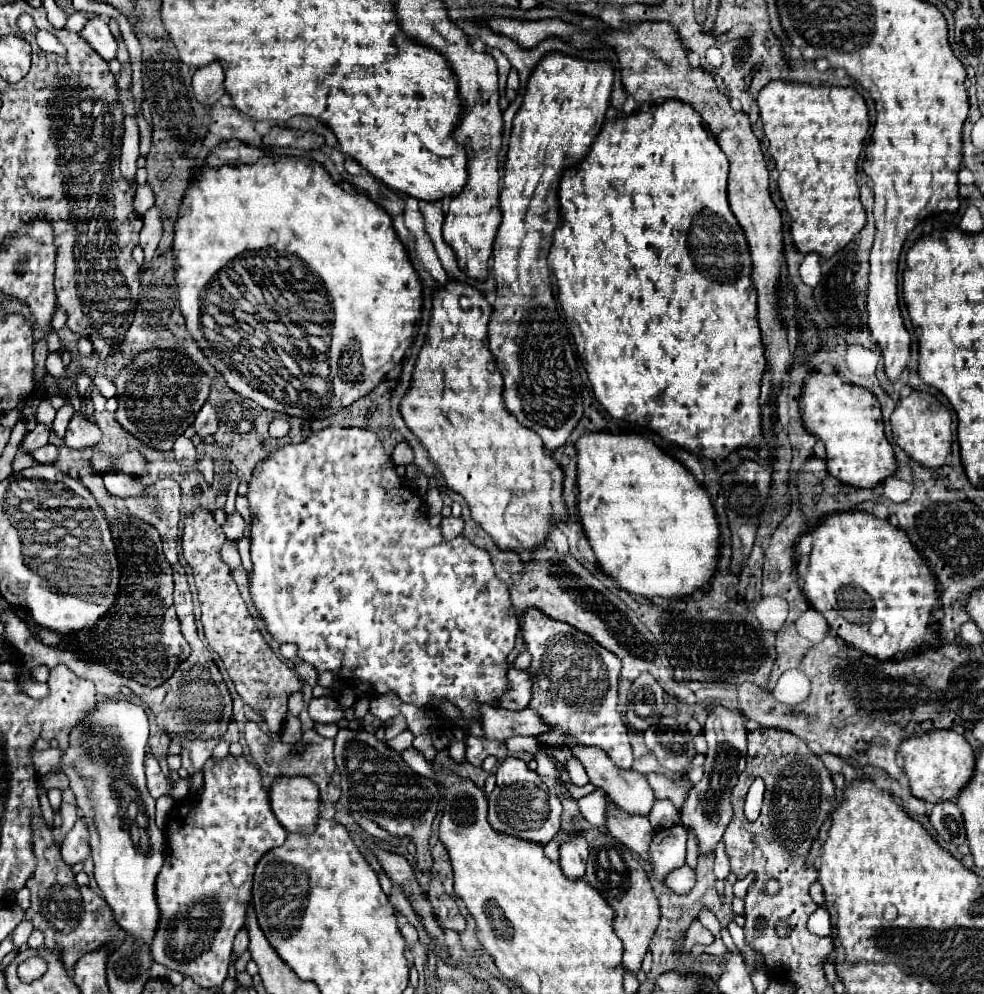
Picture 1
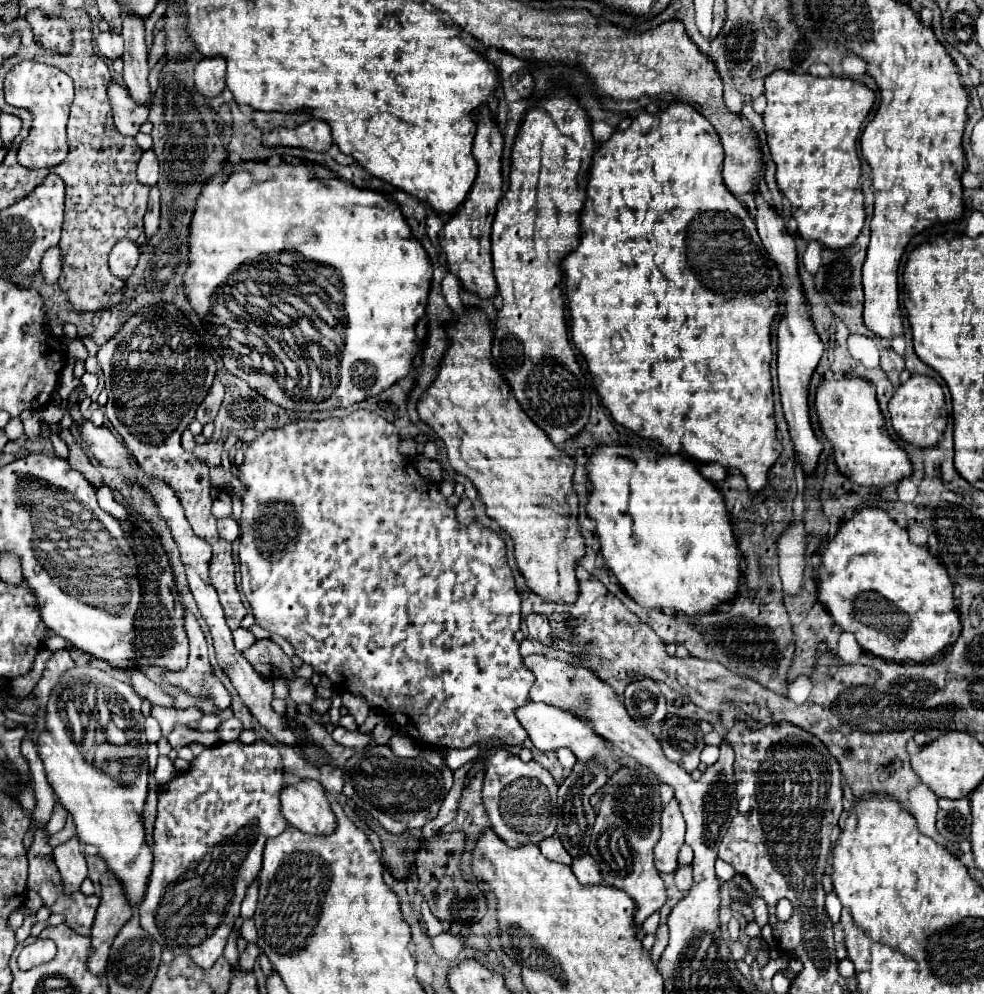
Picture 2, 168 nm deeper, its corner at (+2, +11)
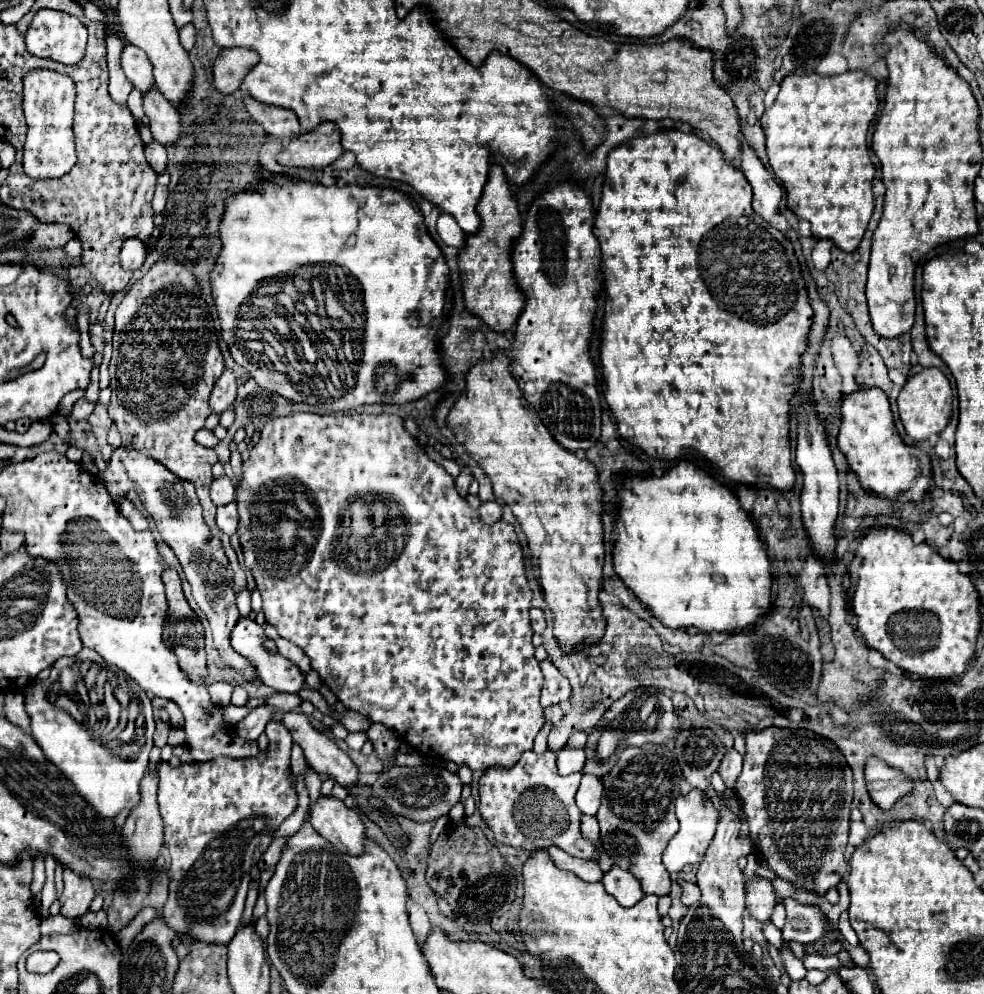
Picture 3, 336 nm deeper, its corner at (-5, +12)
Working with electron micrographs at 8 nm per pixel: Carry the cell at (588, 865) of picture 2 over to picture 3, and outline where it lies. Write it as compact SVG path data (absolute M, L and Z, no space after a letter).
M612 865L612 869L608 873L604 873L602 885L624 907L632 907L636 901L640 901L644 897L636 877L632 877L632 873L628 873L624 869L618 869L618 865Z

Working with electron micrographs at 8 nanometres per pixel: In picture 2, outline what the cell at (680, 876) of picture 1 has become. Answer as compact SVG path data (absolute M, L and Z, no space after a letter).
M679 866L675 870L675 886L681 890L681 892L689 892L693 884L693 878L691 878L691 866Z

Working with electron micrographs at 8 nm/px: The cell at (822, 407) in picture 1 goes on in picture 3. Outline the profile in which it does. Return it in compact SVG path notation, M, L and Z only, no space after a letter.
M858 389L846 395L840 403L840 431L838 449L846 455L850 469L856 473L866 491L874 491L894 501L922 501L932 487L932 467L928 453L906 445L896 427L890 411L888 397L882 389Z

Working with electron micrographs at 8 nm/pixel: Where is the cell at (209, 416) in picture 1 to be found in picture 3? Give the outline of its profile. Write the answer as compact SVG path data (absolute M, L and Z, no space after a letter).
M226 369L220 379L214 385L214 391L210 395L210 409L216 415L222 415L222 411L226 411L236 399L236 379L234 373L230 369Z

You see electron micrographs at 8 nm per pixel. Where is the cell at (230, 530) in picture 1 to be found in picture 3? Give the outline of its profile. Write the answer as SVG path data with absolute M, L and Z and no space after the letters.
M224 475L220 479L214 479L212 481L212 487L210 487L210 497L214 501L216 507L222 507L222 505L228 505L236 499L236 487L232 485L232 481Z

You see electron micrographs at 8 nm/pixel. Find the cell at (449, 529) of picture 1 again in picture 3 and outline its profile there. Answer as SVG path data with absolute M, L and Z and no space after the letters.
M484 501L478 507L478 517L482 523L496 523L502 515L502 507L496 501Z

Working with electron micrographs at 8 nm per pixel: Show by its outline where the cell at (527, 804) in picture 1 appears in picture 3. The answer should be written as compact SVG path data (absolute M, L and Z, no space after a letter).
M532 751L522 753L516 765L504 769L504 767L490 767L482 779L480 779L480 813L482 819L490 825L496 841L520 847L526 851L536 851L536 849L548 849L550 845L558 845L566 853L582 859L592 859L594 849L590 841L584 841L580 837L580 809L576 807L574 795L578 791L582 775L574 773L570 777L560 777L556 769L556 755L552 751L546 751L544 755L534 755Z

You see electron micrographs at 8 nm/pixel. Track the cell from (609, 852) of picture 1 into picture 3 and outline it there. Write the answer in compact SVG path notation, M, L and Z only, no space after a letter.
M646 743L640 747L628 747L626 751L622 751L622 755L620 755L618 763L614 765L614 769L610 771L610 775L602 779L604 797L602 797L602 805L598 809L598 815L596 815L596 819L600 823L602 845L620 869L630 871L642 883L642 891L646 895L654 893L658 897L664 897L664 895L670 895L670 889L672 889L670 873L662 865L662 853L664 853L668 841L678 833L678 821L674 815L674 801L678 797L680 779L682 779L682 769L676 761L674 751L666 743L660 743L660 745Z

